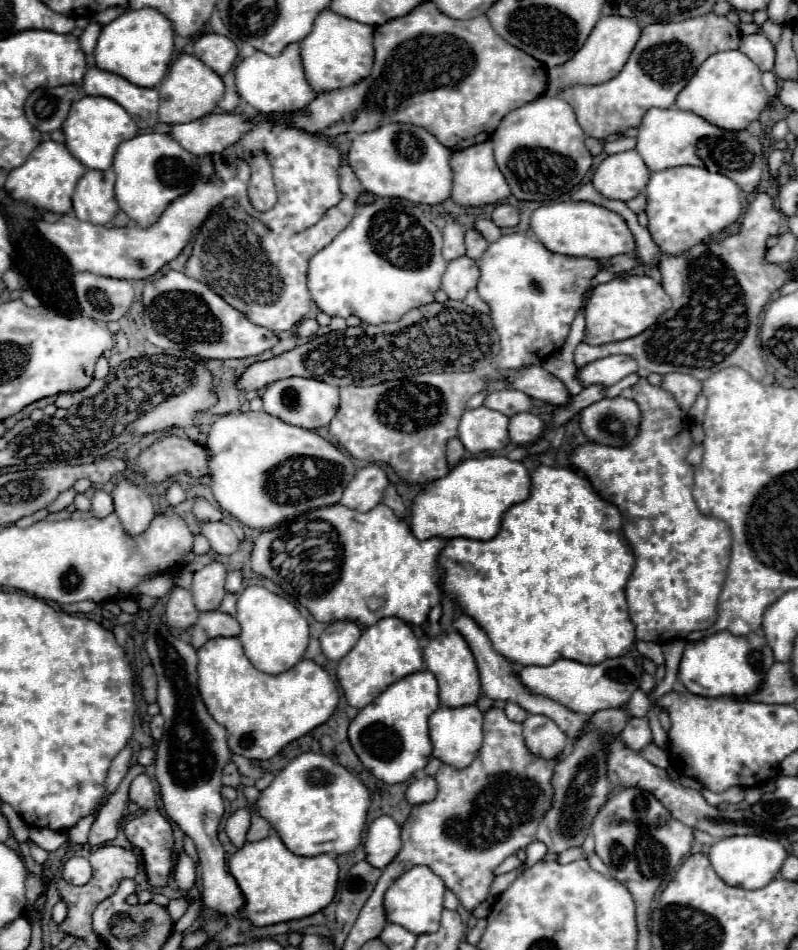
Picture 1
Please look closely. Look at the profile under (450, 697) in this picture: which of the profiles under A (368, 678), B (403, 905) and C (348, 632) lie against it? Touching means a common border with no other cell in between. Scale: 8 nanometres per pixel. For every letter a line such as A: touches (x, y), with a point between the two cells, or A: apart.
A: touches (422, 656)
B: apart
C: apart

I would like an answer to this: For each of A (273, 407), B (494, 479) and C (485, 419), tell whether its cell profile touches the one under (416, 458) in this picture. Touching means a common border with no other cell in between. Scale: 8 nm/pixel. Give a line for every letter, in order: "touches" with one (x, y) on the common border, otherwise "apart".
A: touches (337, 409)
B: touches (438, 478)
C: touches (459, 420)

